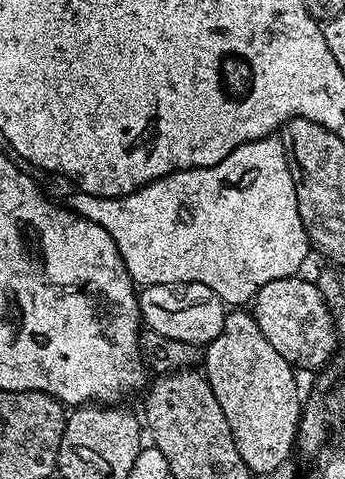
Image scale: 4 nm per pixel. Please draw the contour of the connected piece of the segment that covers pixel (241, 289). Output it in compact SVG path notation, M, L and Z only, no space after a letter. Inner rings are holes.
M276 135L251 141L230 151L222 163L171 173L125 197L99 197L79 191L73 194L66 201L67 208L90 219L90 223L98 223L98 227L114 239L122 255L122 263L126 263L126 271L140 287L202 283L222 298L225 306L244 307L258 290L266 287L266 283L297 276L310 254L308 232L298 211L292 166L288 152Z

